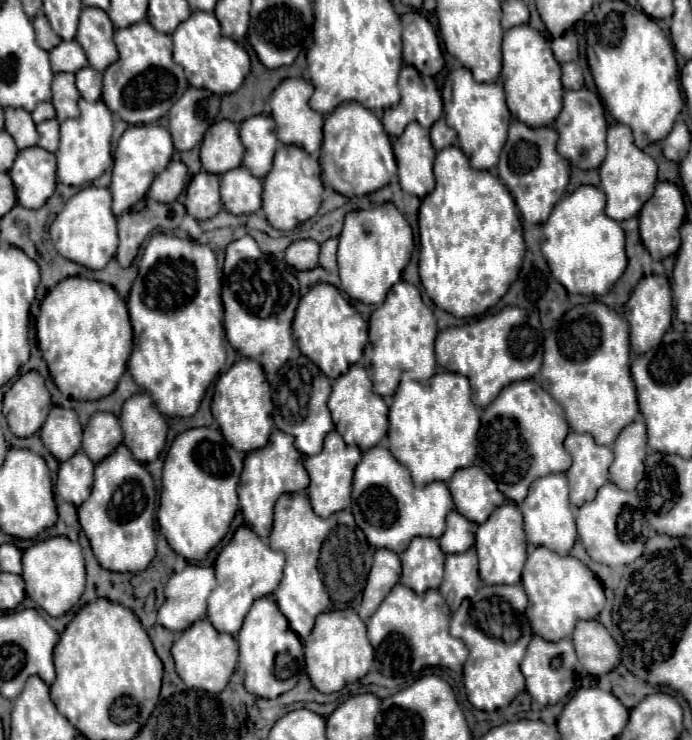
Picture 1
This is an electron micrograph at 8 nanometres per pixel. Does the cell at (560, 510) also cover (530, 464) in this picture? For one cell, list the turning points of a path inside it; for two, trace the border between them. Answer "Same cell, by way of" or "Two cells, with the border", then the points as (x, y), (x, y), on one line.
Two cells, with the border (519, 505), (526, 499), (529, 487), (531, 487), (532, 482), (536, 478), (541, 478), (548, 474), (565, 473)

